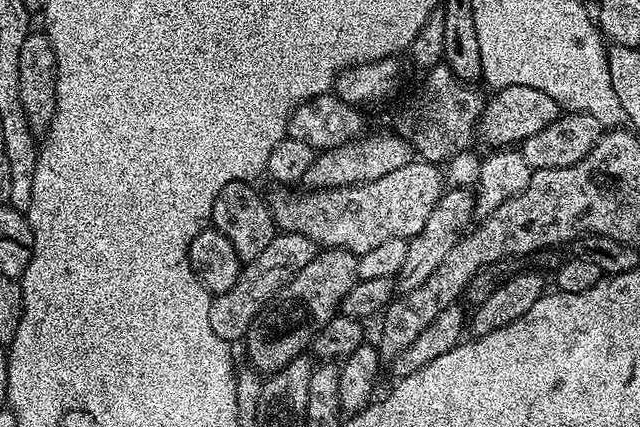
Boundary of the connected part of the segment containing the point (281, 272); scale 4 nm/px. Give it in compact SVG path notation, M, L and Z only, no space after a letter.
M275 233L268 248L264 248L264 252L256 256L256 260L243 265L236 284L232 284L228 292L211 297L208 324L212 324L212 332L216 332L216 336L220 336L220 340L224 343L241 343L252 320L262 311L262 307L292 280L292 276L296 276L296 272L300 272L300 268L304 268L304 264L312 261L315 253L316 247L312 240L299 234Z

